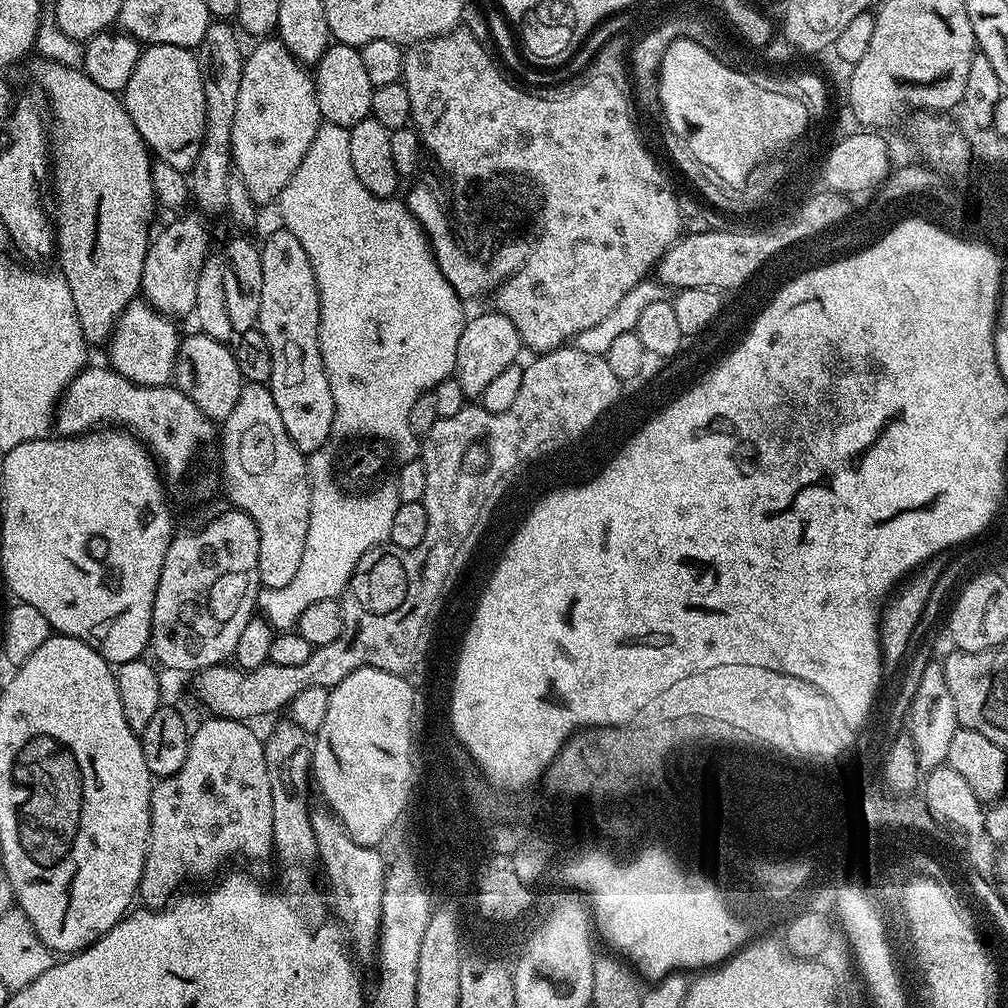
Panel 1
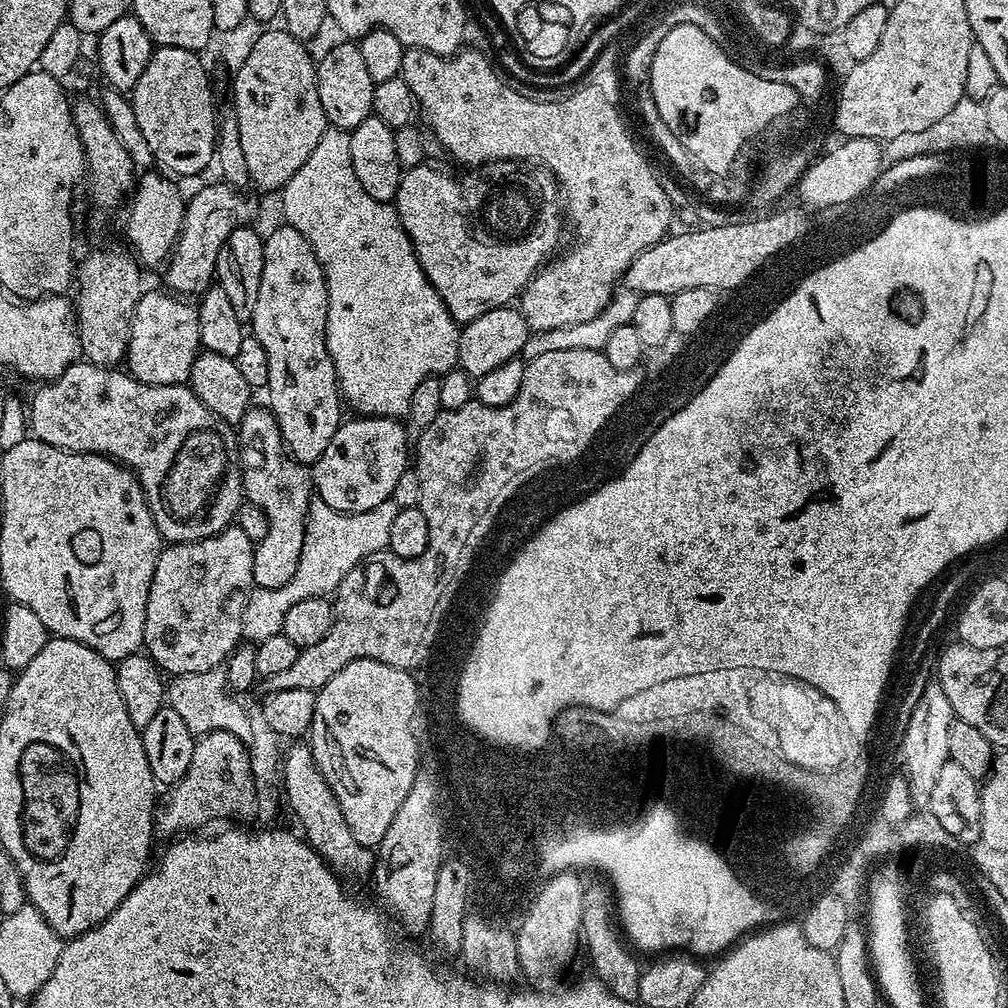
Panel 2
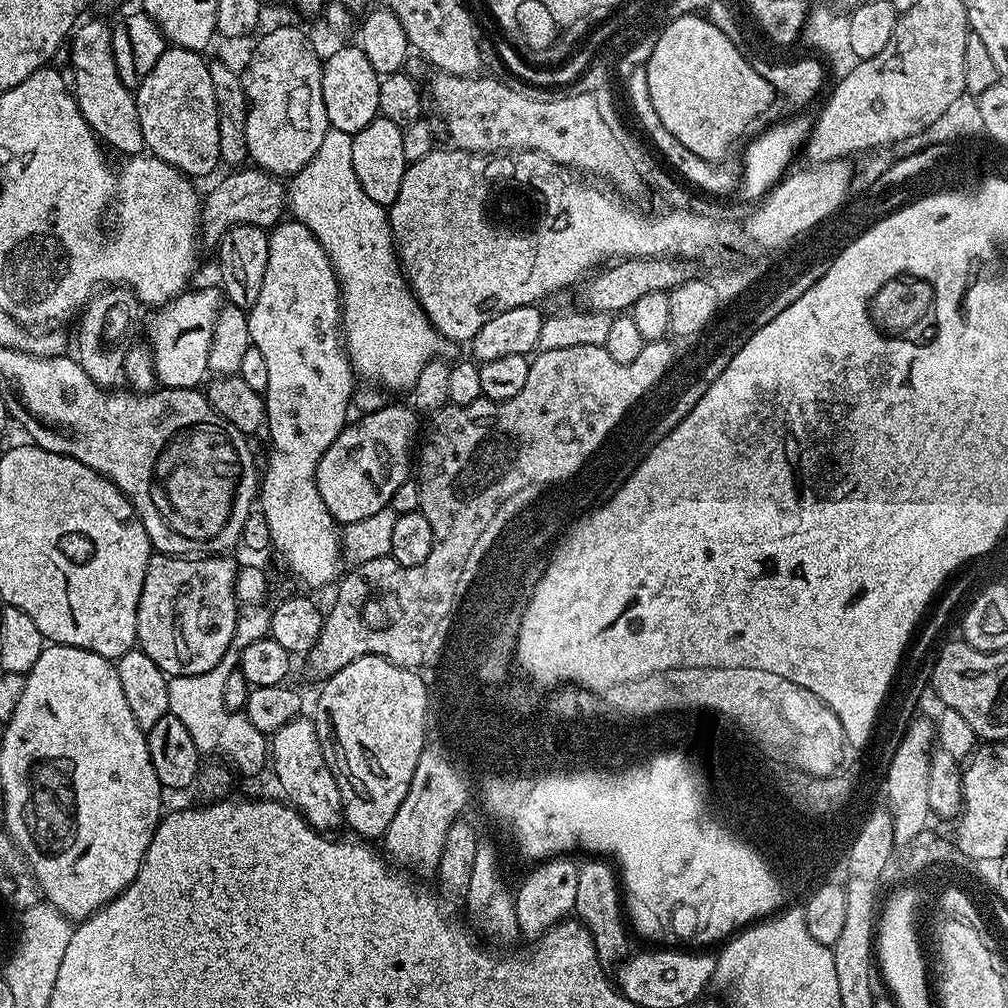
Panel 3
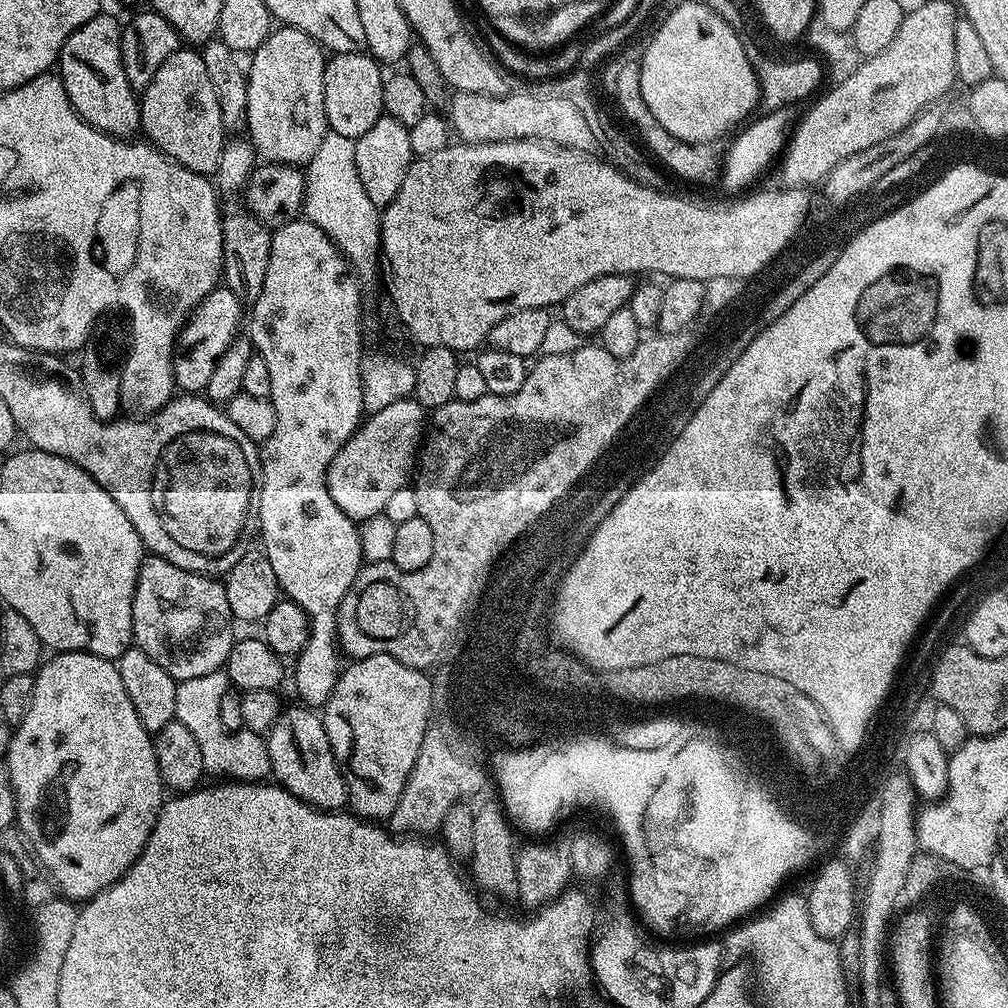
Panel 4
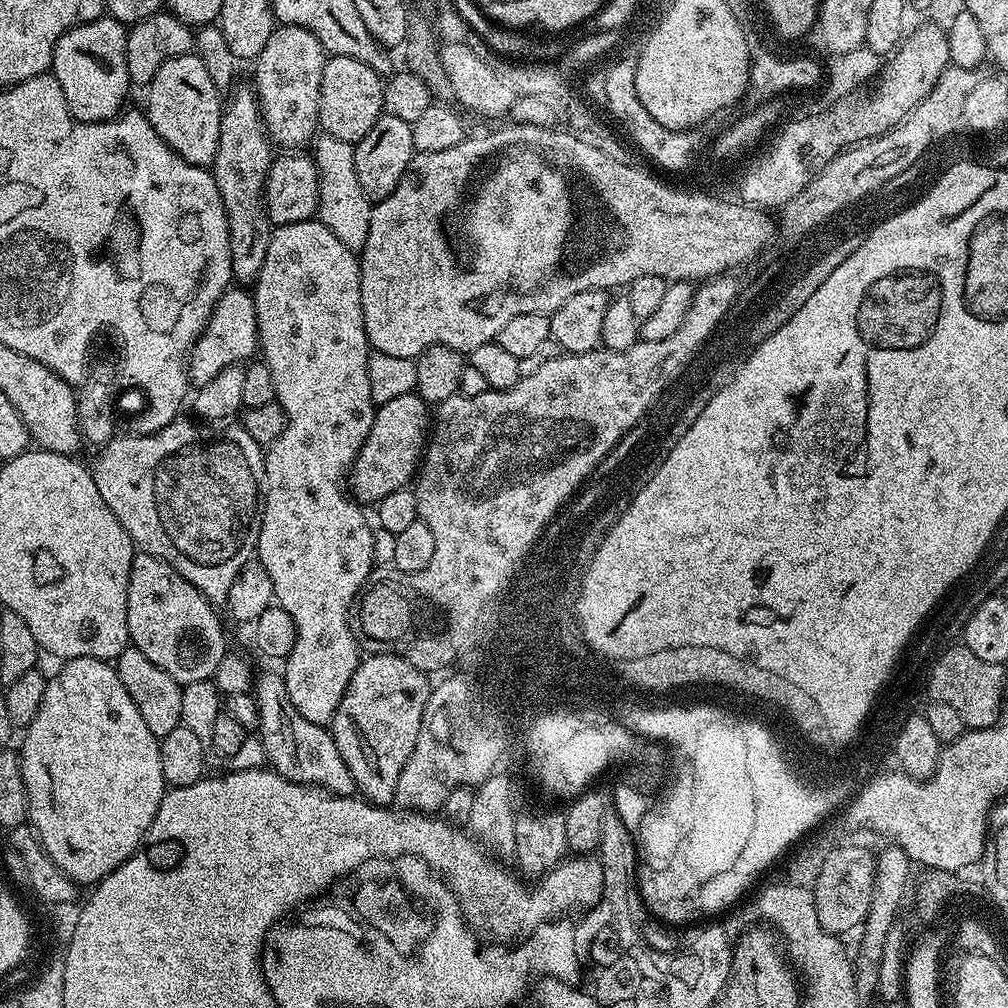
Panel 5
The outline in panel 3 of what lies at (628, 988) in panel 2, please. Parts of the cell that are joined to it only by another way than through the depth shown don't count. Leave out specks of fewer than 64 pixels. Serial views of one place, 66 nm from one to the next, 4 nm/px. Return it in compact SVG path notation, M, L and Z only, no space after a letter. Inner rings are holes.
M588 858L578 867L578 894L576 895L575 915L592 935L596 956L601 965L619 965L629 955L628 932L625 917L622 915L622 888L618 883L618 872L607 859Z

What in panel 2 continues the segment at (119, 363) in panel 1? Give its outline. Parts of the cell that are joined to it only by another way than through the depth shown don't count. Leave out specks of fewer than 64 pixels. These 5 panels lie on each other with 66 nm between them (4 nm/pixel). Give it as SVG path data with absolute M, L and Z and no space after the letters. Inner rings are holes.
M145 291L141 295L132 315L126 368L143 384L188 384L188 375L201 351L196 304L164 292Z

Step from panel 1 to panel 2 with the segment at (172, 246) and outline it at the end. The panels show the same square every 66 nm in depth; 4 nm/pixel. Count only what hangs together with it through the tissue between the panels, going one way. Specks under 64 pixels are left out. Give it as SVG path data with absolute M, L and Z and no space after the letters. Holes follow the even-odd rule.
M217 182L208 184L205 188L198 189L192 197L187 197L184 221L176 239L176 247L166 261L168 273L165 274L164 280L173 293L192 298L192 295L195 297L197 294L203 294L213 287L218 250L222 250L222 242L230 238L235 228L251 225L256 216L256 200L248 195L241 194L226 183Z

